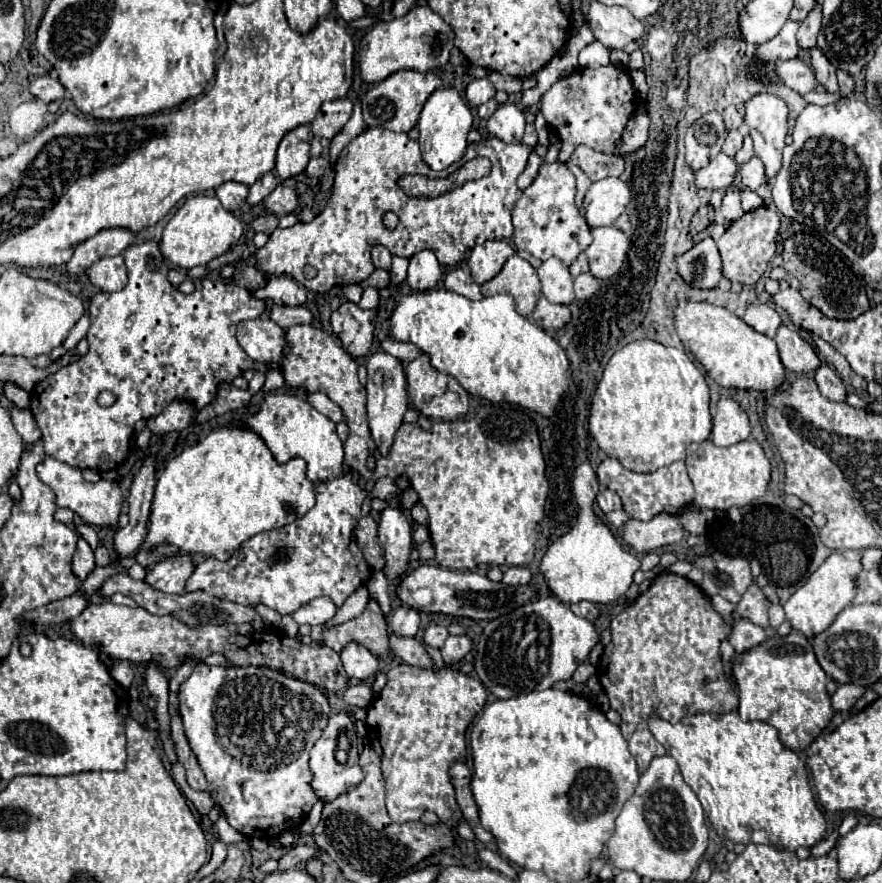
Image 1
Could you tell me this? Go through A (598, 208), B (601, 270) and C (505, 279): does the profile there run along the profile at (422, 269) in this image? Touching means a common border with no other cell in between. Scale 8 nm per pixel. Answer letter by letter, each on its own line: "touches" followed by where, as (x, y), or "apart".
A: apart
B: apart
C: apart

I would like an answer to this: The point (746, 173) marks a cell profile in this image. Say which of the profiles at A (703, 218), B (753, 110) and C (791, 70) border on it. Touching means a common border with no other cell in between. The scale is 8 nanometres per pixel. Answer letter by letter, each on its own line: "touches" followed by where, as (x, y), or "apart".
A: apart
B: touches (763, 165)
C: apart

